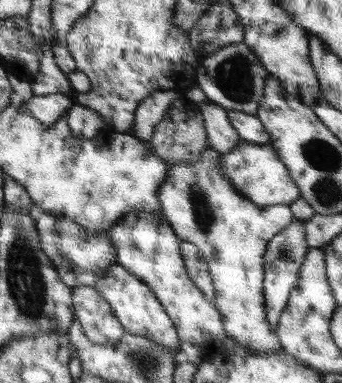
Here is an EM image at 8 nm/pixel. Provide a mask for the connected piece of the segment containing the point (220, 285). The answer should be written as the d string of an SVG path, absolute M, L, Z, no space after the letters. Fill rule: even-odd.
M207 145L201 152L201 158L196 163L172 163L170 165L167 180L159 186L158 197L161 203L161 211L166 221L171 224L181 241L190 241L198 246L203 260L210 269L211 280L215 287L215 304L218 312L222 314L225 322L226 337L233 338L241 346L249 346L255 352L267 352L269 350L281 350L275 329L269 327L267 315L265 315L265 299L263 297L264 282L264 255L267 251L267 243L273 239L279 231L283 231L296 217L290 206L277 204L259 206L255 202L239 194L229 178L223 174L222 153Z

